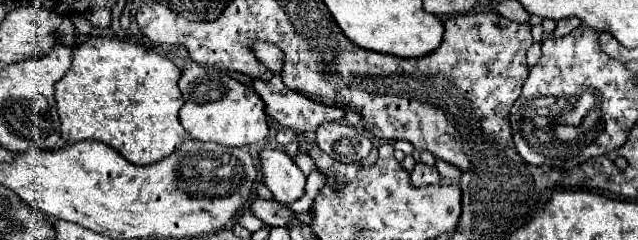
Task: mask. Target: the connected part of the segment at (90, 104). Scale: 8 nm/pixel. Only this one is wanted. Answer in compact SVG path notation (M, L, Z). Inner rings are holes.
M89 37L85 43L81 43L75 51L73 51L73 63L71 63L71 69L67 71L67 75L55 85L55 99L57 99L57 113L59 113L59 119L61 119L61 137L67 145L73 145L77 141L85 141L85 139L95 139L95 141L101 141L101 143L107 143L109 147L117 149L127 161L135 163L135 165L151 165L151 163L157 163L161 161L163 157L171 155L173 151L177 151L185 139L189 139L187 131L181 127L179 123L179 111L181 107L185 105L183 101L183 95L177 87L179 83L179 77L181 77L181 69L169 59L169 57L163 57L155 51L149 51L147 47L143 45L137 45L137 43L130 43L125 40L109 37Z

